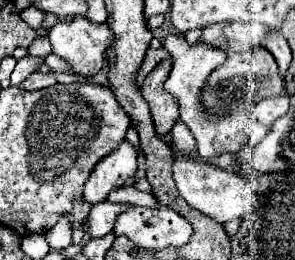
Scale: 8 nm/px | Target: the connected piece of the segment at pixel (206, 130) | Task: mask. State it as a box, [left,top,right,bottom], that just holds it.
[164,34,270,158]

